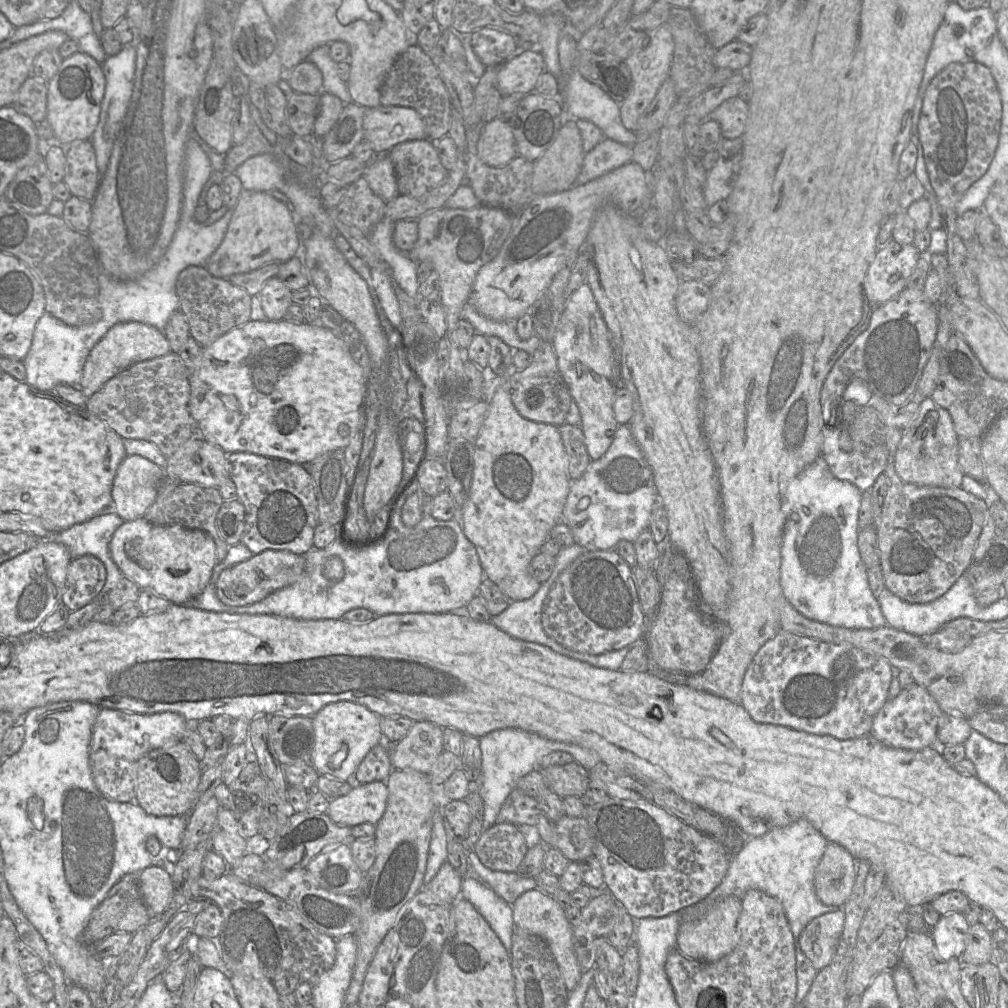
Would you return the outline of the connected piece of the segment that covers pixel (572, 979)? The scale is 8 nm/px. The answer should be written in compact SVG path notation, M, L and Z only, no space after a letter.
M540 889L523 893L512 905L515 927L527 930L541 937L549 946L559 970L564 978L568 992L578 984L582 971L573 950L573 926L570 925L563 909L549 894Z

